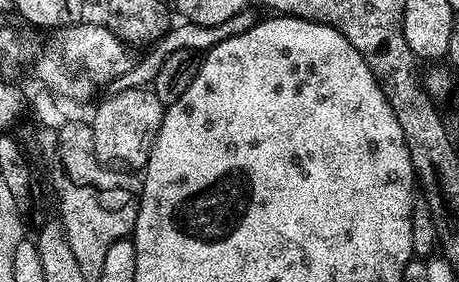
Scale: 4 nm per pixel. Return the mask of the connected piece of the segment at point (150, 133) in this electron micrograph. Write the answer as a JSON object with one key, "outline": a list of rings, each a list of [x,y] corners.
{"outline":[[[147,87],[128,88],[106,98],[96,109],[94,117],[91,117],[96,157],[102,164],[118,163],[131,169],[144,168],[162,125],[165,106]]]}

